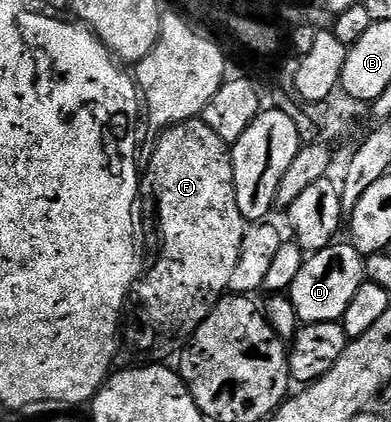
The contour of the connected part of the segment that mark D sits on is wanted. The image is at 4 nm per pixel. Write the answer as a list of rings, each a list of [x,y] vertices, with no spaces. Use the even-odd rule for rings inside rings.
[[[336,240],[321,250],[309,253],[298,276],[294,276],[290,297],[301,323],[340,322],[346,308],[350,308],[350,300],[354,300],[354,292],[358,292],[358,288],[366,281],[364,258],[355,246],[344,242]]]

